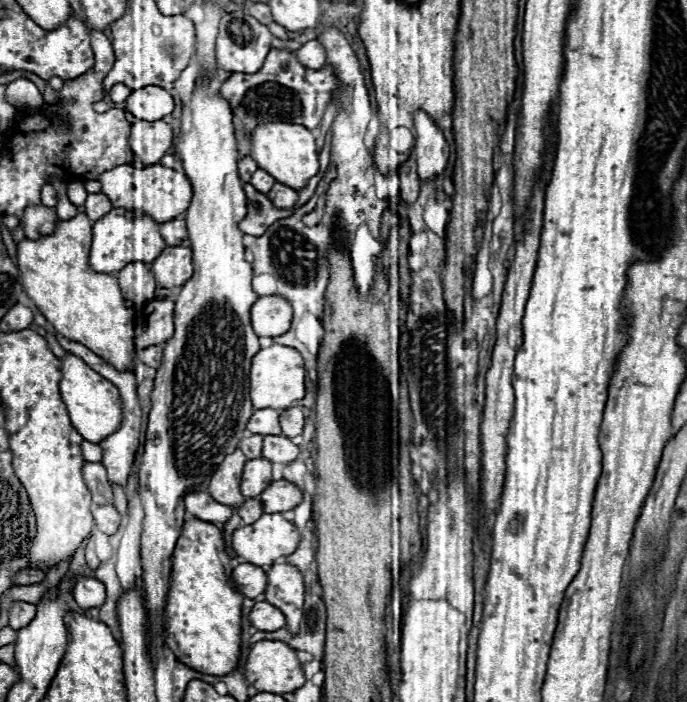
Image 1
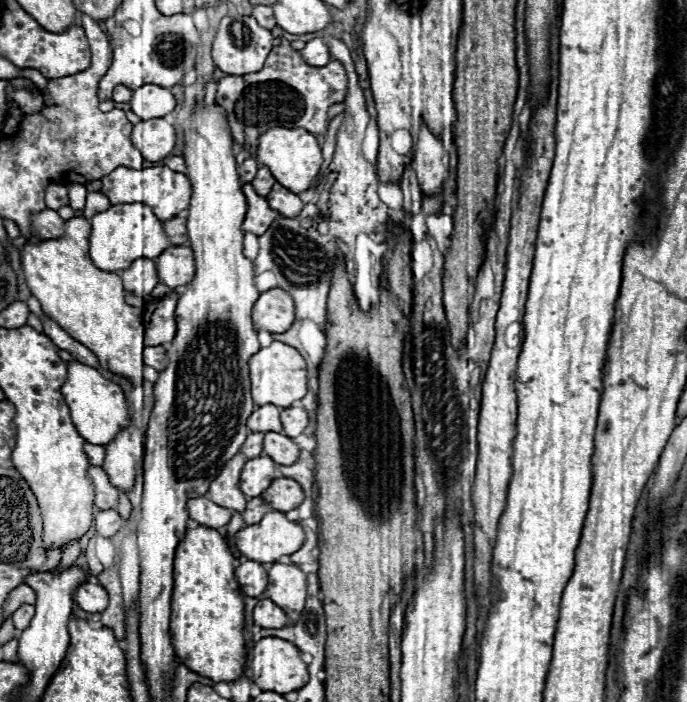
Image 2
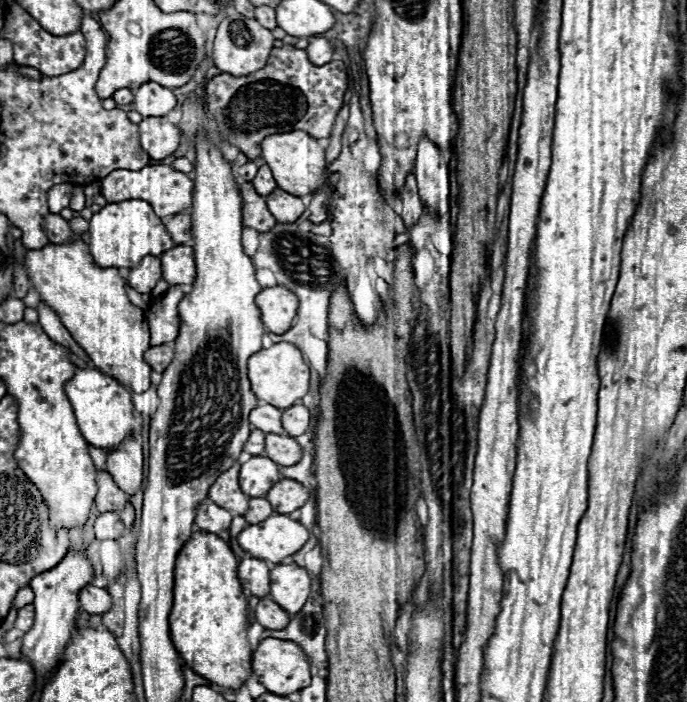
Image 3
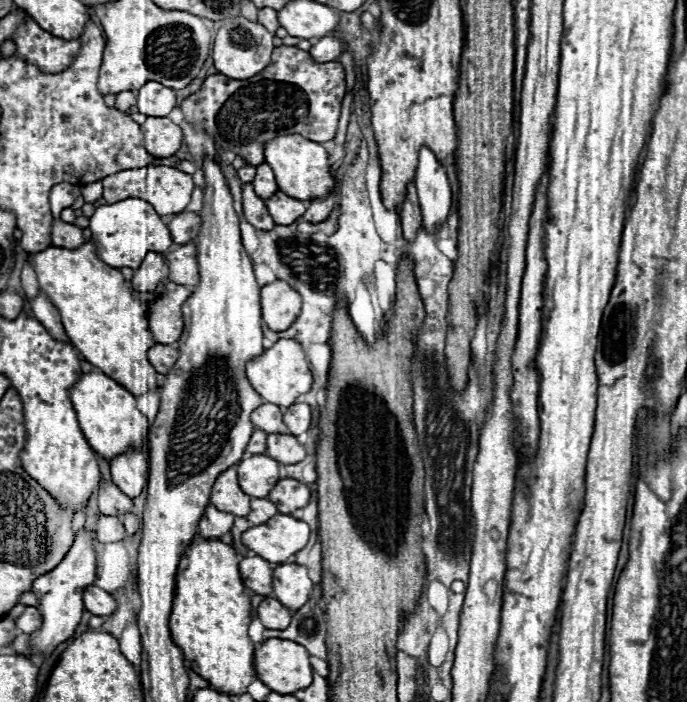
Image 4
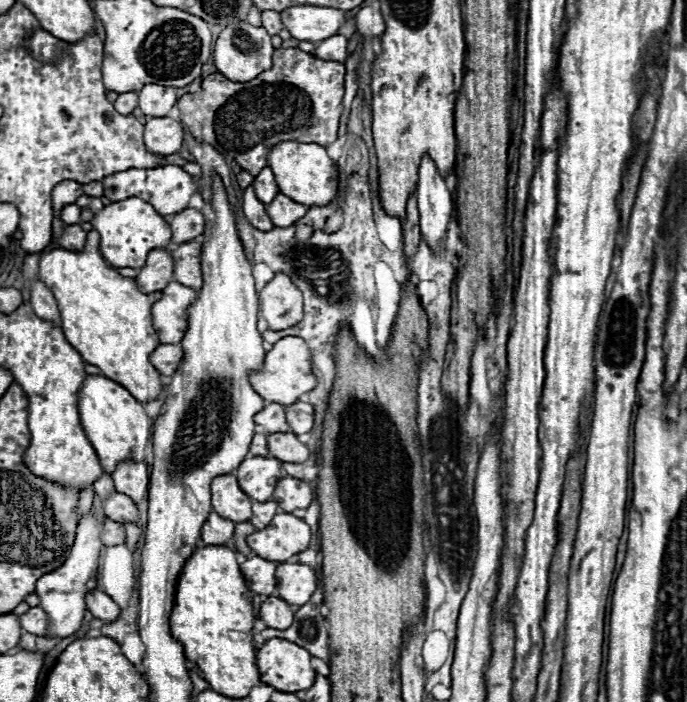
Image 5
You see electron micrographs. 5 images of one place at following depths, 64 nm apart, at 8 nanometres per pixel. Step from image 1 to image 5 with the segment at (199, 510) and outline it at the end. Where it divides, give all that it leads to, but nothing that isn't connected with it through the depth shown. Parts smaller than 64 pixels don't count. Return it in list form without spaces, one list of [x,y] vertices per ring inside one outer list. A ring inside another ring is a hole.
[[[210,512],[208,520],[202,526],[202,542],[204,544],[224,544],[234,534],[234,522]]]

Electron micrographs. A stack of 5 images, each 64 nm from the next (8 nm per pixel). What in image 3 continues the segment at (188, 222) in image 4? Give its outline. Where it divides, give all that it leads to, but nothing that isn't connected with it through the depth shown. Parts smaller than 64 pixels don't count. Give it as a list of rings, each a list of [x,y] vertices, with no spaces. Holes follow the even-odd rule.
[[[176,214],[168,224],[166,224],[168,234],[176,244],[186,244],[192,234],[190,234],[190,216],[188,214]]]

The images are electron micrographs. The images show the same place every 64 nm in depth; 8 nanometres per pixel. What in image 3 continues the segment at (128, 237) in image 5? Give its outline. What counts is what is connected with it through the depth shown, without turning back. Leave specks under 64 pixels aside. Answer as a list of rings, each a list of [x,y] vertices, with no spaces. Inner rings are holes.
[[[144,200],[108,204],[90,220],[90,254],[102,268],[134,268],[144,256],[160,256],[174,246],[162,220]]]

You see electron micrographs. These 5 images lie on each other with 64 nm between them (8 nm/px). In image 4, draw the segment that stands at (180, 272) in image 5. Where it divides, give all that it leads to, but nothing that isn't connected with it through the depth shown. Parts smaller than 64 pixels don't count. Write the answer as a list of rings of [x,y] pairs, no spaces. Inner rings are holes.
[[[184,244],[172,252],[164,254],[168,264],[168,280],[184,286],[198,284],[198,264],[196,264],[196,246]]]

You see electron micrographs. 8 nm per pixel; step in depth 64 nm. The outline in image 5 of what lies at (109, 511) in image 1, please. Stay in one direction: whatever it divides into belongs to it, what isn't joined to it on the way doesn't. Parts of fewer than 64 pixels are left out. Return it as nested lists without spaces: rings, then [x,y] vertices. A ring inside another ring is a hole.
[[[110,518],[104,520],[104,528],[102,528],[102,534],[100,534],[104,546],[108,544],[124,544],[126,540],[126,532],[124,532],[124,526],[120,522],[114,522]]]

